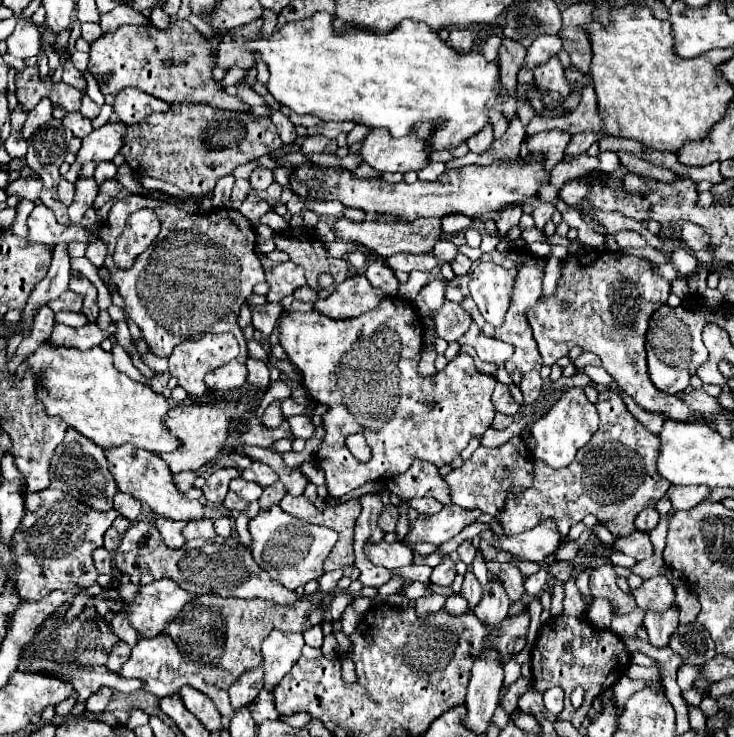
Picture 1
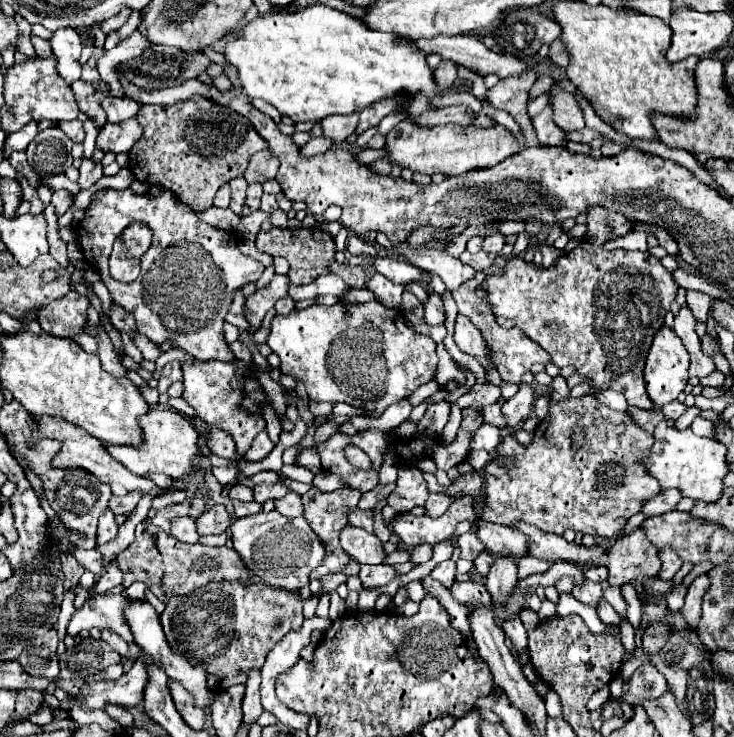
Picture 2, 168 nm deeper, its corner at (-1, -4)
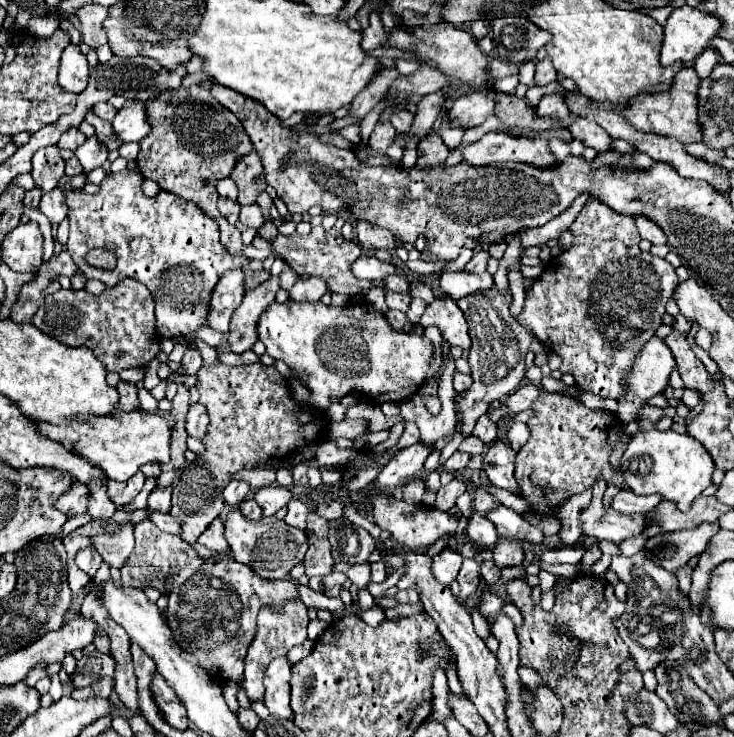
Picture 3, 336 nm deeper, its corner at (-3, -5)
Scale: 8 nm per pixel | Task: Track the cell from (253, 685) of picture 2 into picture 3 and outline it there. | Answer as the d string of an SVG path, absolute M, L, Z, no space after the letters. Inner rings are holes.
M288 599L288 603L284 603L284 607L280 607L280 611L272 611L272 607L260 609L256 639L252 639L246 659L244 659L244 689L246 689L246 695L250 701L264 699L262 679L264 679L264 671L266 671L268 663L274 657L284 657L292 647L300 645L306 639L306 625L308 625L306 605L300 599Z

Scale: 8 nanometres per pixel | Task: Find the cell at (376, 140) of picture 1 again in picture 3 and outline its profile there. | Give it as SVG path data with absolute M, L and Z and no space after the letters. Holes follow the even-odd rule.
M486 133L480 141L460 149L464 153L464 161L476 167L494 161L528 163L540 169L560 165L560 161L548 147L548 141L540 137L526 139L526 137L512 137L508 133Z

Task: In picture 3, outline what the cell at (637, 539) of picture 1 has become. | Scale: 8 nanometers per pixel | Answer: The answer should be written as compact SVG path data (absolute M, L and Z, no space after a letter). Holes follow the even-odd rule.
M496 507L496 511L488 513L488 519L494 523L496 531L500 531L502 539L512 539L512 541L524 541L528 545L540 547L542 543L542 531L532 527L528 523L528 519L524 519L522 515L518 515L516 511L508 509L508 507Z

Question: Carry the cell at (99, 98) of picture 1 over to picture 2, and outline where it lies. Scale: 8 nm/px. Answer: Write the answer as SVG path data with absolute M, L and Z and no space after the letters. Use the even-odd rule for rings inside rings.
M60 28L52 32L50 46L58 60L58 74L68 82L76 82L80 78L80 54L82 54L82 38L74 28Z

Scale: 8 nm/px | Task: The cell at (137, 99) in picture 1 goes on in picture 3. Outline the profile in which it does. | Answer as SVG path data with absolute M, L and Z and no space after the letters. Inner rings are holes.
M98 103L96 107L92 107L92 111L94 111L94 115L98 115L104 121L112 121L114 119L114 113L116 113L110 103Z

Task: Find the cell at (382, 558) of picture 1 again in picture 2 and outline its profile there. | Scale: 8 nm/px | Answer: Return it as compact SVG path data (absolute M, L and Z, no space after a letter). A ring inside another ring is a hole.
M346 526L340 532L342 548L360 564L382 564L386 558L386 550L376 534L368 534L362 528Z

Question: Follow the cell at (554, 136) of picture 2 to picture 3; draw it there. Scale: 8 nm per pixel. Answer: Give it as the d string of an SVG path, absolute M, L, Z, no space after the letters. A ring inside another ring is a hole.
M550 93L550 95L542 97L542 101L536 107L536 113L538 115L566 117L570 111L568 111L568 105L566 105L566 101L564 101L564 97L560 93Z

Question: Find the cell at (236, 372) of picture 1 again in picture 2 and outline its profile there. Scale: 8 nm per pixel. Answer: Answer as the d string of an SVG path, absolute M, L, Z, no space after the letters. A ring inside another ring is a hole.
M128 188L122 192L120 190L108 190L106 194L96 192L96 198L92 198L92 204L86 210L84 220L80 220L80 224L76 228L76 234L78 234L78 242L82 246L84 258L88 260L88 264L94 262L94 266L98 268L102 282L108 286L114 302L118 306L126 308L134 316L138 334L144 334L154 344L164 344L166 340L172 340L176 344L174 348L184 350L192 358L220 358L220 360L228 360L228 362L236 360L234 352L230 350L228 342L224 340L224 316L230 310L234 290L242 290L246 284L256 282L264 272L264 266L258 260L244 256L240 252L240 242L238 242L236 232L226 232L226 230L214 228L214 226L198 220L186 206L178 206L174 202L174 196L168 190L160 196L150 196L150 194L134 194ZM135 221L146 222L152 228L154 238L152 238L150 250L142 256L142 272L140 272L138 280L134 280L132 284L122 284L122 282L116 282L114 278L110 278L106 260L112 252L116 234L120 234Z

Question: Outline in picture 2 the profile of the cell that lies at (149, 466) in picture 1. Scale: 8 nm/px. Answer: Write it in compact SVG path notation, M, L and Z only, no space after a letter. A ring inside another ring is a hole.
M40 418L38 420L38 434L34 436L48 436L48 438L56 438L60 440L64 446L62 450L56 454L52 466L60 466L60 468L72 468L72 466L80 466L84 470L88 470L90 474L94 474L100 482L106 482L110 484L112 488L112 494L114 496L126 496L128 492L134 492L136 488L142 492L142 494L148 494L150 490L160 490L150 478L144 478L144 476L136 476L136 474L130 474L130 470L126 470L124 466L120 466L120 462L114 462L114 458L110 458L108 450L106 450L106 442L102 444L98 438L86 434L84 430L80 430L78 426L72 426L68 422L62 422L60 418Z

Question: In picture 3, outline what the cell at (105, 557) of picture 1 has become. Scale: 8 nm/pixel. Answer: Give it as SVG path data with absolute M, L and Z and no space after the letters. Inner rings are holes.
M88 547L88 549L76 553L76 565L78 565L88 577L94 577L94 575L96 575L100 563L102 563L102 557L100 557L100 553L98 553L94 547Z

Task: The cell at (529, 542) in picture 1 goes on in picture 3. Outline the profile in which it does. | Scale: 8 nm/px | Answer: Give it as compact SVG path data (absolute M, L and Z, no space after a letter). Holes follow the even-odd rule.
M472 509L472 515L468 517L466 535L468 535L474 543L478 543L480 547L486 547L486 549L490 549L490 547L496 543L496 539L498 539L496 527L494 527L484 515L476 513L476 509Z

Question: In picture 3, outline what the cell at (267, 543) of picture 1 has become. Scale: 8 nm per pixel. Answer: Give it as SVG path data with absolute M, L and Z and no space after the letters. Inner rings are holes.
M238 509L226 515L224 537L228 541L232 557L252 567L264 579L284 579L294 565L302 563L308 549L308 537L304 531L288 527L278 517L262 517L258 521L250 521Z

